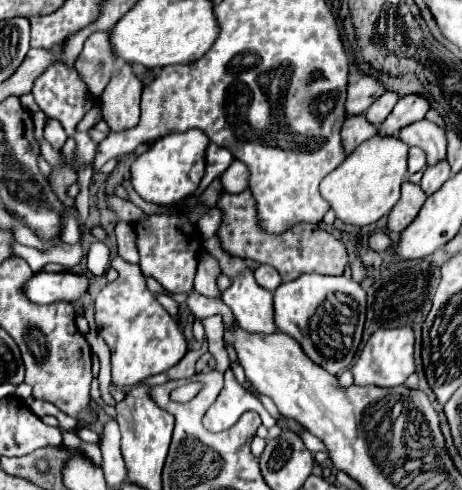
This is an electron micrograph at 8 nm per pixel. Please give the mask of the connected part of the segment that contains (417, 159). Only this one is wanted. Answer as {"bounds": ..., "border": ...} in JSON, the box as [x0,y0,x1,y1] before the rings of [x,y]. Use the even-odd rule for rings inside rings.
{"bounds":[408,147,426,175],"border":[[[410,147],[408,151],[408,175],[416,173],[416,171],[422,171],[426,167],[426,155],[422,149],[418,147]]]}

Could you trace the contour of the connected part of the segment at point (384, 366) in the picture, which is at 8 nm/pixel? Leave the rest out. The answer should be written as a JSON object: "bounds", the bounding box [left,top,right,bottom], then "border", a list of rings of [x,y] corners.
{"bounds":[352,327,414,387],"border":[[[394,327],[374,331],[362,349],[358,361],[352,365],[352,375],[356,385],[378,385],[378,387],[394,387],[404,383],[414,371],[414,329],[412,327]]]}

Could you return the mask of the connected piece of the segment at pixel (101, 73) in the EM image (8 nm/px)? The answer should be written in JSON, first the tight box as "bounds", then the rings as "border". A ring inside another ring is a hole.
{"bounds":[74,31,116,99],"border":[[[108,31],[92,33],[86,39],[84,49],[78,55],[74,67],[96,99],[100,99],[104,87],[108,85],[114,63],[116,63],[116,57],[112,55],[112,47],[108,47]]]}

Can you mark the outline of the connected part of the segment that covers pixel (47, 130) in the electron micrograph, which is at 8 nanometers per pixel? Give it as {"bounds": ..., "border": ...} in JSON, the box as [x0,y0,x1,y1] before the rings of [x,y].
{"bounds":[44,119,68,153],"border":[[[50,119],[44,127],[44,137],[50,141],[50,145],[56,149],[59,153],[62,151],[62,145],[66,143],[68,135],[66,131],[62,129],[62,125],[56,121],[56,119]]]}

